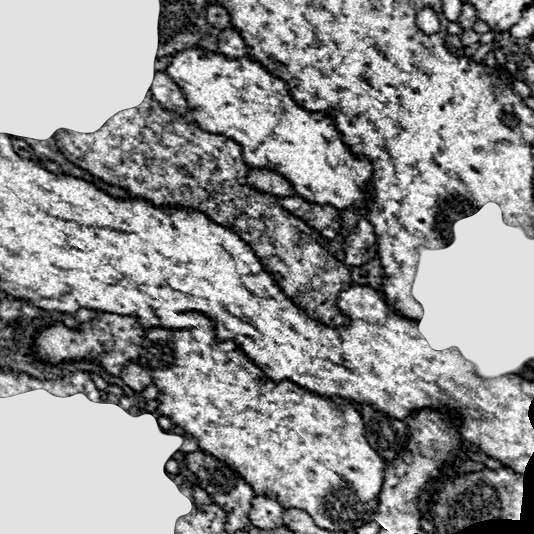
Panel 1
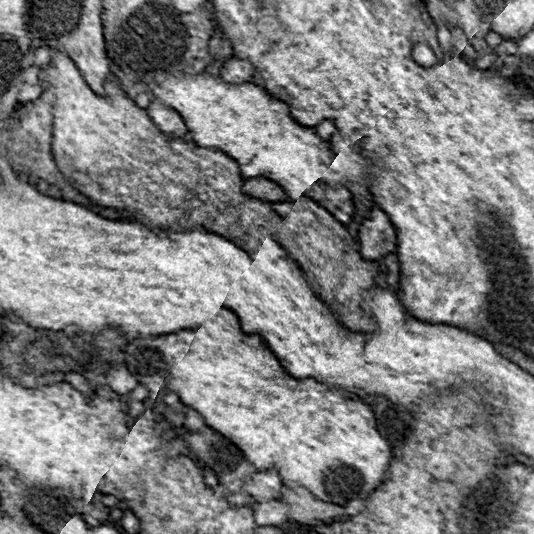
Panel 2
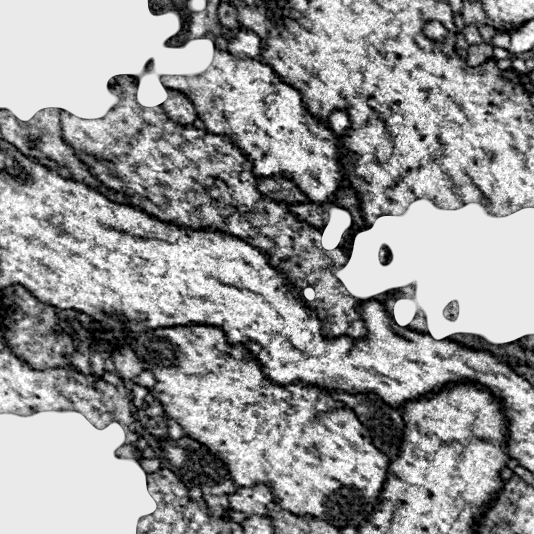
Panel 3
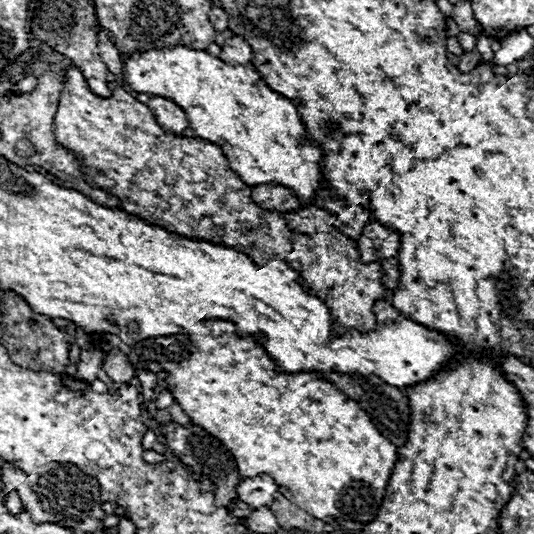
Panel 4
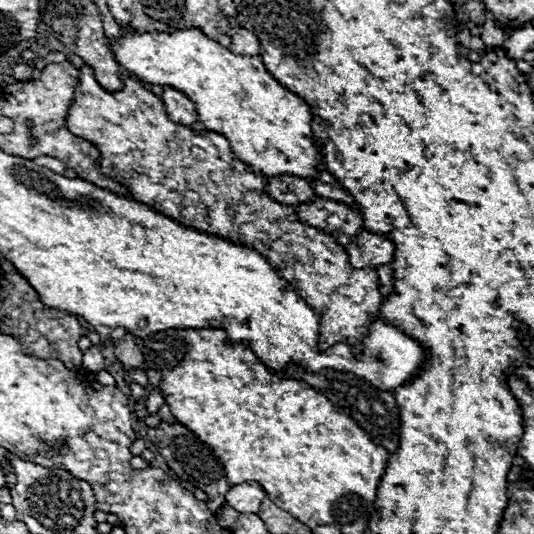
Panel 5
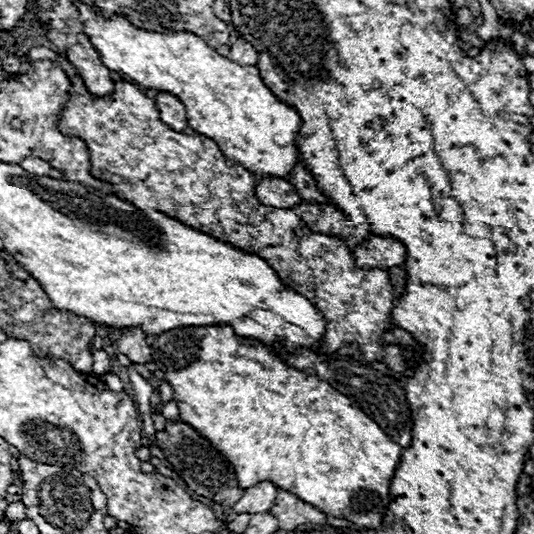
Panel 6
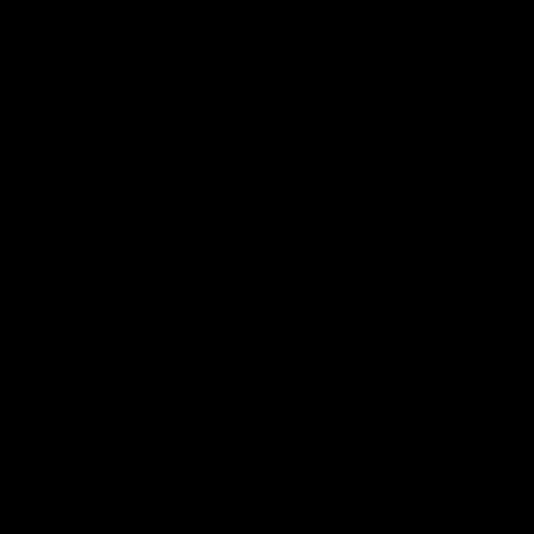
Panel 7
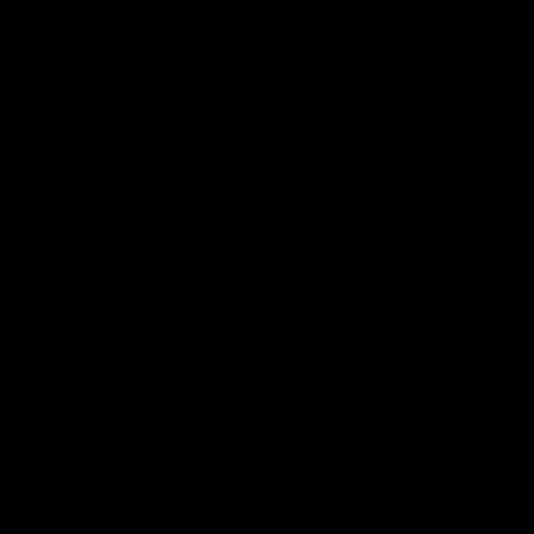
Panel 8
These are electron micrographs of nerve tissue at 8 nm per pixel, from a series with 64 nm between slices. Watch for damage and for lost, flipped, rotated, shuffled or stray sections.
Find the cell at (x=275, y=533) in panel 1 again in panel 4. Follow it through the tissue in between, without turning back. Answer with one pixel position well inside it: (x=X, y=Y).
(x=262, y=520)

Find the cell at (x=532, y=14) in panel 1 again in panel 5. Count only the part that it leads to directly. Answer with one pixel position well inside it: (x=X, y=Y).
(x=523, y=40)

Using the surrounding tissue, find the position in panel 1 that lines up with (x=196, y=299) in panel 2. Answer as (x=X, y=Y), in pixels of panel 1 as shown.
(x=198, y=286)

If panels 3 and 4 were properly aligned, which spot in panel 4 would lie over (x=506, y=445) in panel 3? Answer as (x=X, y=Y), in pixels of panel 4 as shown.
(x=515, y=437)

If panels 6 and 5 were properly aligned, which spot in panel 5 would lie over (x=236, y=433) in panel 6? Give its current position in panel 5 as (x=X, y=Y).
(x=224, y=430)

